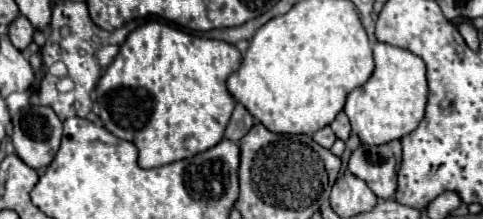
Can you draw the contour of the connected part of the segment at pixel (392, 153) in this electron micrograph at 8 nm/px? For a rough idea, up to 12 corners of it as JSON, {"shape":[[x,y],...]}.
{"shape":[[400,140],[360,144],[348,170],[378,198],[392,198]]}

